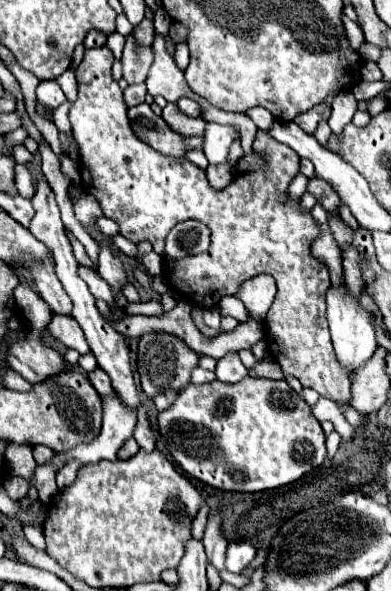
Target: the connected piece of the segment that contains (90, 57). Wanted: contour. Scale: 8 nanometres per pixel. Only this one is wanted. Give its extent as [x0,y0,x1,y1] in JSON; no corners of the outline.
[69,46,351,404]

